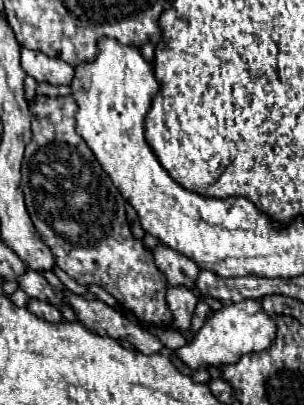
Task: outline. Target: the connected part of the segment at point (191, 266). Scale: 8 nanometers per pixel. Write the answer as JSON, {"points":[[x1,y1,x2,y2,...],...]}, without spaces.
{"points":[[157,244,153,254,155,254,155,264,165,274,169,286,187,286,187,288,195,290,195,280,197,280,199,268,193,260,171,250,165,244]]}

